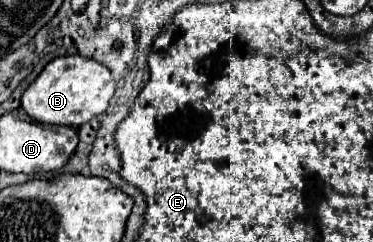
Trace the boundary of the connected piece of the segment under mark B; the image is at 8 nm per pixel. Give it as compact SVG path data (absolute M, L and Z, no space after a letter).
M81 54L59 56L51 60L21 96L21 108L41 124L63 124L79 128L103 114L115 92L115 80L107 66Z

